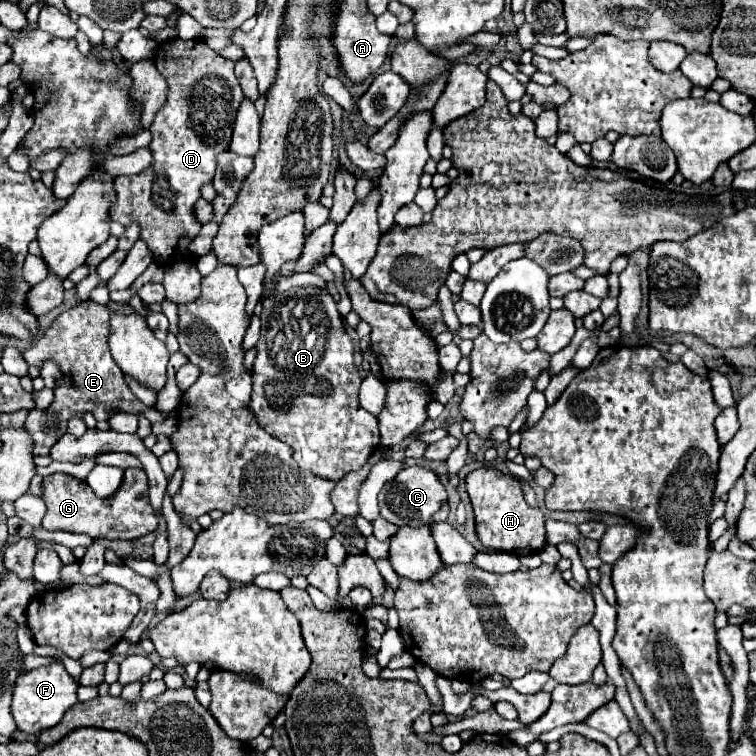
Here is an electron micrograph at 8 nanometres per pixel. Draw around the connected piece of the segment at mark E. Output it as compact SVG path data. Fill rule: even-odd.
M91 299L61 313L53 325L45 331L45 335L25 351L25 361L29 365L37 365L45 359L53 359L61 373L63 381L55 389L55 399L47 409L31 409L25 421L25 431L33 437L33 455L49 455L49 449L57 439L65 435L67 419L71 415L81 417L85 411L91 411L97 421L109 419L113 411L129 411L129 413L145 413L151 423L159 423L171 417L171 413L163 415L155 407L147 409L125 385L121 369L113 361L107 345L109 335L109 309L93 303Z

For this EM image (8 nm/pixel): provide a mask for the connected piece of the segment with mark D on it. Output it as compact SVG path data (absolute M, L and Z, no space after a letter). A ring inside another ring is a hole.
M177 39L177 43L169 41L157 49L155 67L165 77L169 93L167 93L167 105L157 113L153 125L149 127L153 135L149 149L153 151L155 161L149 167L149 171L145 171L141 177L121 175L115 179L117 201L115 207L111 207L111 217L121 225L137 221L141 225L141 241L147 243L149 251L153 253L153 261L163 263L163 267L173 265L177 261L195 259L189 251L189 243L201 231L201 223L195 215L195 203L201 199L201 187L211 183L211 175L215 171L215 155L229 147L235 113L243 99L241 85L233 73L233 65L235 63L231 59L213 53L203 39L191 39L191 41Z

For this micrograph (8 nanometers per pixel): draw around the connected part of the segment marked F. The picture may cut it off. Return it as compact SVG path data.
M53 661L51 665L21 673L21 677L17 677L13 685L13 701L11 701L11 713L17 723L17 729L37 735L41 729L57 725L63 713L77 703L75 691L77 691L77 681L65 671L61 661Z

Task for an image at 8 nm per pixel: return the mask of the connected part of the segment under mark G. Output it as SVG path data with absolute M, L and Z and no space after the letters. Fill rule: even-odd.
M139 467L125 469L123 483L115 497L99 499L89 489L89 485L79 483L75 477L65 473L53 473L43 477L43 501L47 505L47 515L43 517L43 529L49 531L71 531L85 533L91 537L105 539L137 539L147 533L153 533L157 527L157 519L153 507L149 503L147 493L147 477Z

